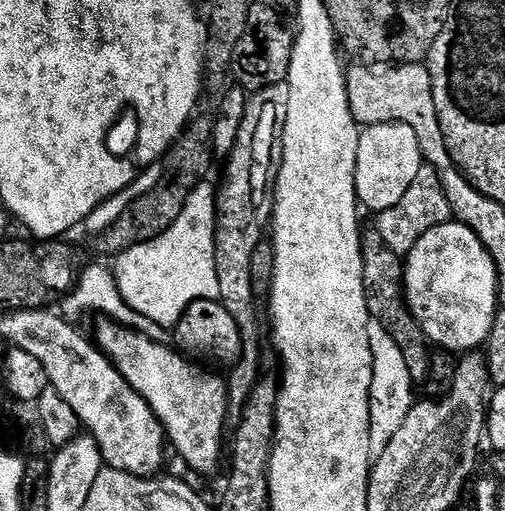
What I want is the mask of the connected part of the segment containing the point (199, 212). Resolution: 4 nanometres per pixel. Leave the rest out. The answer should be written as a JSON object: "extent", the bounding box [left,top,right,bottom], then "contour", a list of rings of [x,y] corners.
{"extent":[112,180,220,328],"contour":[[[210,180],[199,182],[197,188],[188,196],[188,200],[184,204],[184,208],[180,212],[180,216],[171,226],[165,230],[160,236],[156,236],[152,240],[148,240],[144,244],[136,244],[132,248],[128,248],[120,255],[117,255],[118,262],[112,266],[115,282],[118,285],[120,296],[127,304],[131,306],[140,316],[146,316],[155,322],[156,325],[162,325],[167,328],[177,326],[179,320],[182,319],[182,313],[187,310],[196,300],[217,300],[220,296],[220,280],[216,280],[216,256],[214,255],[214,223],[212,221],[216,213],[216,186],[210,183]]]}

